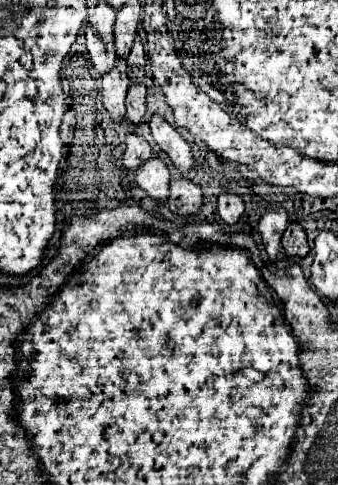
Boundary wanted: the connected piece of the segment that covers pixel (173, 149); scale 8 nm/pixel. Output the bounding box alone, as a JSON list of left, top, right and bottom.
[149,114,193,172]

